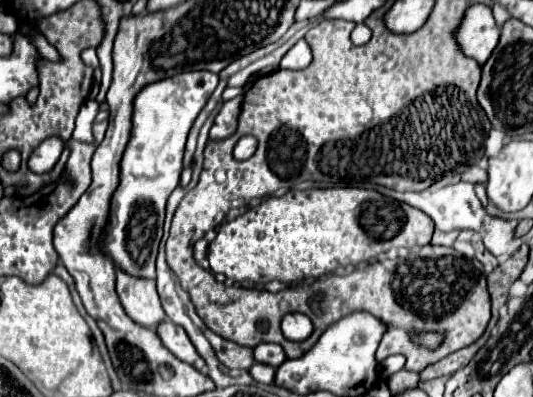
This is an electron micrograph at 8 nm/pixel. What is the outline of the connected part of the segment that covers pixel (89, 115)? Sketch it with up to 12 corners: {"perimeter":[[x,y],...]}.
{"perimeter":[[87,101],[75,123],[75,139],[93,143],[97,101]]}

